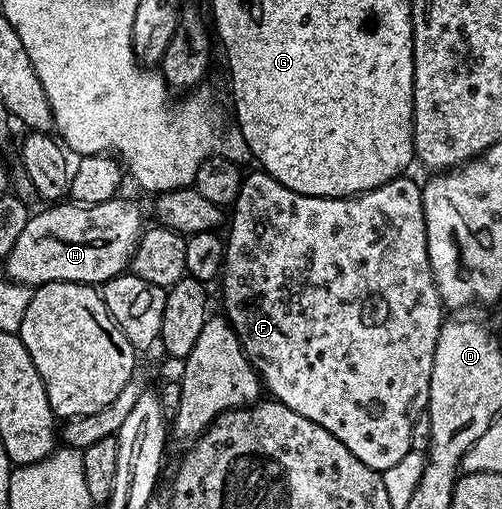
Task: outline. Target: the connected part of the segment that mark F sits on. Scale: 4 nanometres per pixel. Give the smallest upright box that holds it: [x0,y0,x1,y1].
[220,172,444,471]

